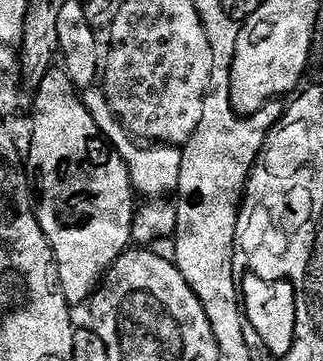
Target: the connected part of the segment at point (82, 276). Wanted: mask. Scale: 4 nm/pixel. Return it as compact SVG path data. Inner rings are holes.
M63 68L48 72L33 92L33 98L35 123L31 126L31 147L25 150L25 166L33 175L39 223L53 248L63 294L67 297L68 306L78 308L94 290L96 293L100 289L111 265L132 245L131 229L137 209L137 195L125 160L121 160L118 152L103 137L93 116L89 116L80 91Z

